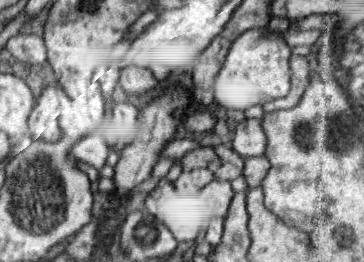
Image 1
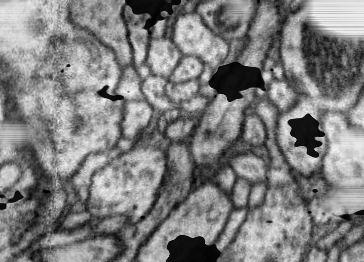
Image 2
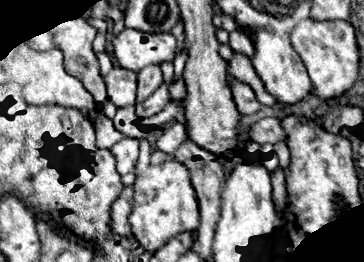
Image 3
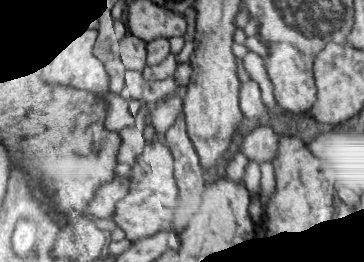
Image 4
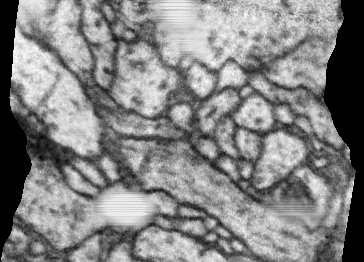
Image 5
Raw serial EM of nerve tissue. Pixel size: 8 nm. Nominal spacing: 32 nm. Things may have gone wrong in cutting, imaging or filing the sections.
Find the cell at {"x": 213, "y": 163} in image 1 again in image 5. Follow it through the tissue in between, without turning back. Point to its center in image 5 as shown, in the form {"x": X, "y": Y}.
{"x": 223, "y": 134}

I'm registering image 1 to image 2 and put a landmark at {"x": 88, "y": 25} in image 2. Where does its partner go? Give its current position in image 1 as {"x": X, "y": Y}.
{"x": 288, "y": 230}

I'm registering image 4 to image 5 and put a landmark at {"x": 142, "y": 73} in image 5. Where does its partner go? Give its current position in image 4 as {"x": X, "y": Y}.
{"x": 149, "y": 204}

